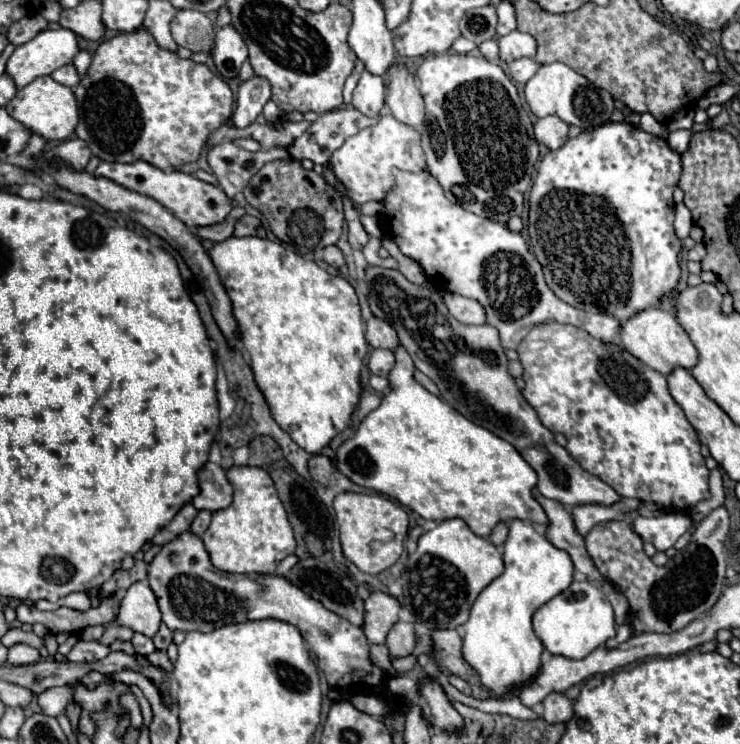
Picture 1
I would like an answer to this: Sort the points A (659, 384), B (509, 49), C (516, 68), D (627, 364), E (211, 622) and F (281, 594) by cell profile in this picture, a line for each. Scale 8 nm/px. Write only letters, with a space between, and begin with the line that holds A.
A D
B
C
E F

